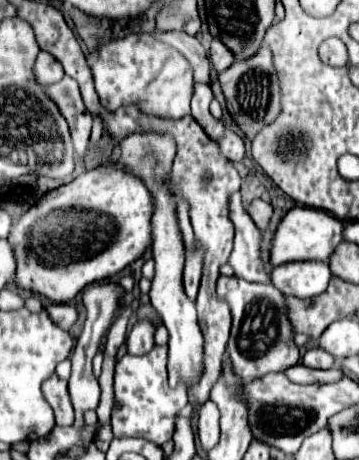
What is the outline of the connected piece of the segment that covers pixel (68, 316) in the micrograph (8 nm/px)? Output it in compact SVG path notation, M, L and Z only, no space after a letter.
M54 303L46 309L50 313L50 319L60 327L60 329L70 329L74 325L74 321L78 319L76 309L70 303Z

